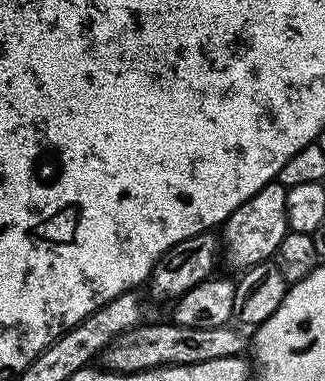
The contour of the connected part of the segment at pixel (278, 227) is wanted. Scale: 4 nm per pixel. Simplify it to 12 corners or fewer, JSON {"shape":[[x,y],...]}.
{"shape":[[268,182],[222,226],[235,271],[269,260],[290,231]]}

